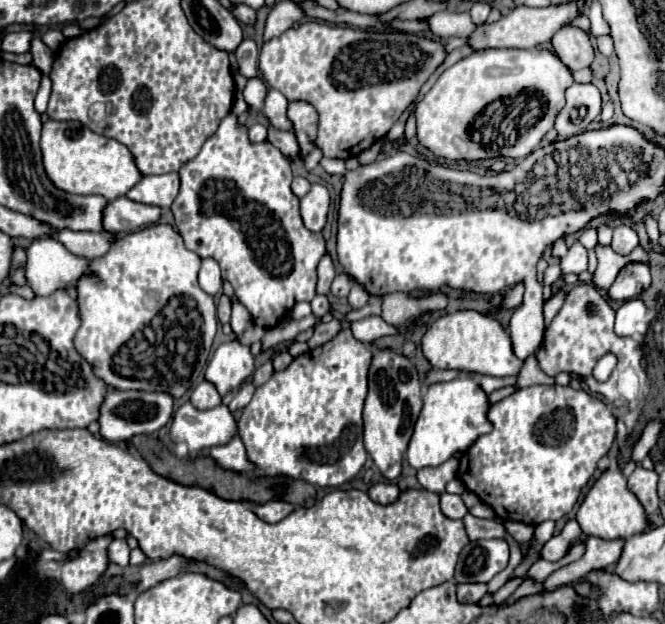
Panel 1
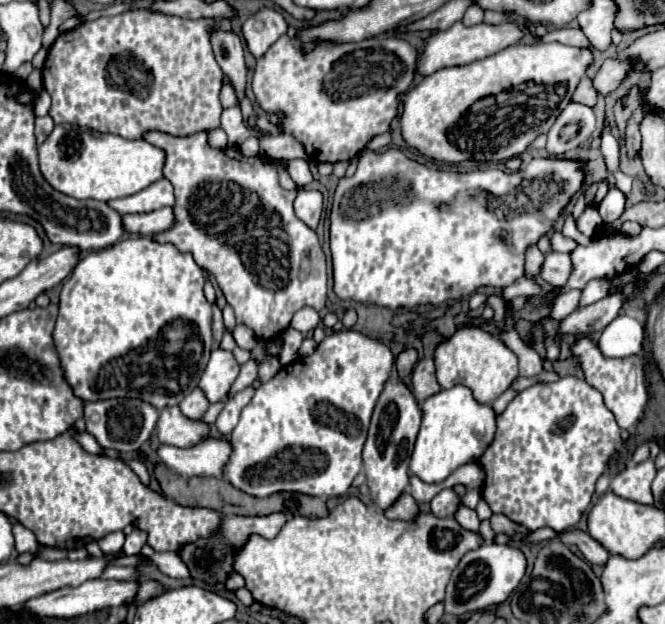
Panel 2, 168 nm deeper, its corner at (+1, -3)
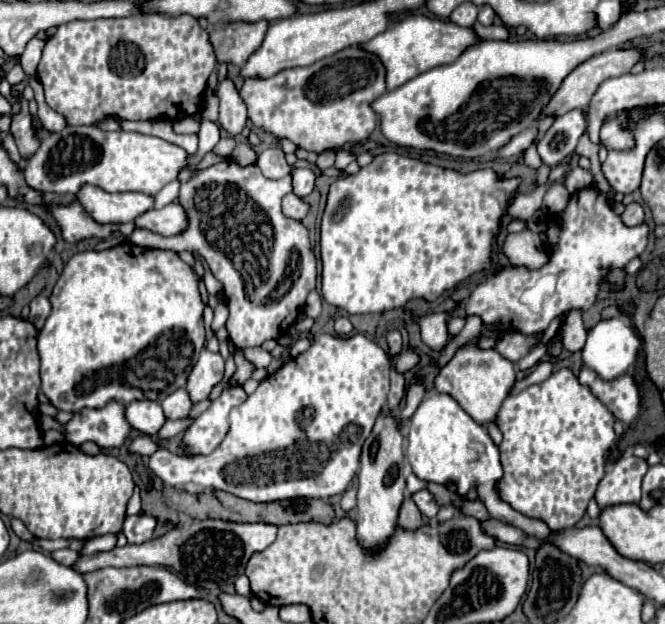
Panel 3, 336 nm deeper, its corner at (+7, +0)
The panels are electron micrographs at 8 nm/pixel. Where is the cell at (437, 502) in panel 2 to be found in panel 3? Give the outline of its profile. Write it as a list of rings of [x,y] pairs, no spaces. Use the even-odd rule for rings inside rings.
[[[420,490],[416,494],[412,494],[412,500],[416,502],[416,506],[420,508],[420,512],[428,518],[436,518],[438,510],[440,510],[440,504],[436,502],[434,494],[430,494],[428,490]]]

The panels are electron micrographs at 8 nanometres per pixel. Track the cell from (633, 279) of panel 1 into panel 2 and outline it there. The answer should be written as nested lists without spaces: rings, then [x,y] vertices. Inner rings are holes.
[[[614,293],[596,301],[594,305],[576,309],[558,323],[558,331],[570,335],[582,335],[582,337],[594,331],[602,331],[620,313],[624,301],[626,297],[622,293]]]

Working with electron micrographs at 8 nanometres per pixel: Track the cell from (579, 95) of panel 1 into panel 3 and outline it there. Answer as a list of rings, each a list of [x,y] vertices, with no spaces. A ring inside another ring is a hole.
[[[570,110],[554,120],[548,132],[538,142],[538,154],[544,164],[556,166],[564,162],[574,150],[586,124],[580,110]]]

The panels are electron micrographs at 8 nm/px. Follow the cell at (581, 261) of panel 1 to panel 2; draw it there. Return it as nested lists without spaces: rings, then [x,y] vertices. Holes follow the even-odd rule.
[[[548,251],[544,255],[544,263],[540,267],[540,277],[552,287],[560,287],[566,283],[570,271],[572,271],[572,263],[570,263],[568,253]]]

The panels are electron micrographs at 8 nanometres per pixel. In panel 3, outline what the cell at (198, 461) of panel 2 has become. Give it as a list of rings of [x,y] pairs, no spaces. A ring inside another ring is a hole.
[[[136,436],[130,440],[130,452],[136,452],[136,454],[142,454],[142,456],[152,456],[156,450],[160,450],[162,444],[156,442],[154,438],[150,436]]]

